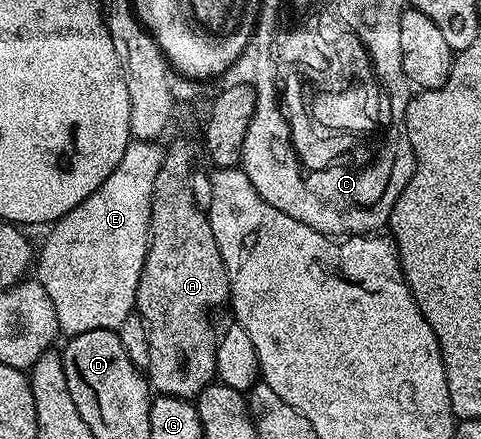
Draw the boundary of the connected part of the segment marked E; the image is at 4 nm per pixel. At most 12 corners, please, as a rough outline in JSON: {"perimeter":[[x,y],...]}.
{"perimeter":[[164,150],[115,173],[46,230],[35,259],[61,331],[137,306]]}

